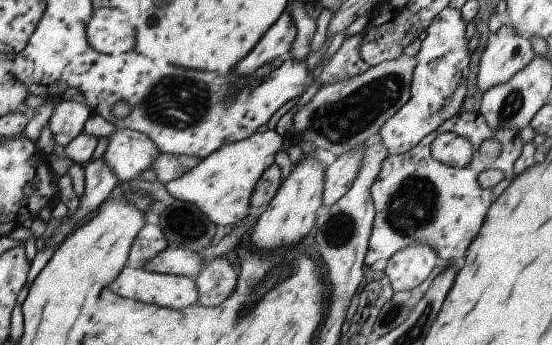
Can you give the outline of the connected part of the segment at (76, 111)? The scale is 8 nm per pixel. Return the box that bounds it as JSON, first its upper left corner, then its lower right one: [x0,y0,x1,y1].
[47,100,92,147]

